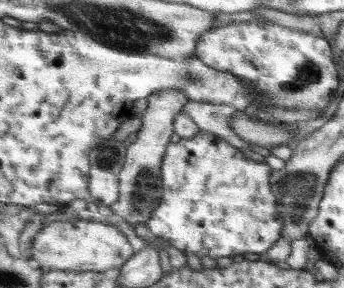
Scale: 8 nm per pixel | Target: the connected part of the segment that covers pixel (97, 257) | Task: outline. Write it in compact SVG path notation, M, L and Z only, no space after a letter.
M92 218L78 219L72 223L69 221L46 222L30 243L30 255L32 255L33 263L43 269L58 269L58 271L94 270L104 272L116 268L120 269L134 253L132 245L117 227L106 222L94 221Z

